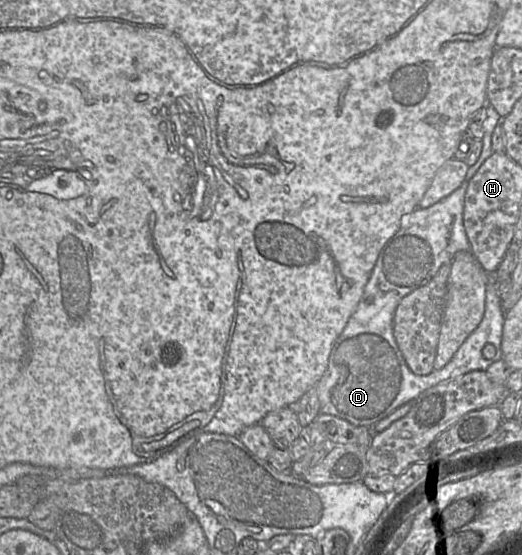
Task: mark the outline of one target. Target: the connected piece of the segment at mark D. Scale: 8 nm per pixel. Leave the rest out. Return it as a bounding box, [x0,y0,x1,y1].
[315,181,504,427]

